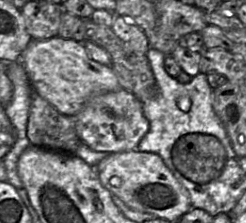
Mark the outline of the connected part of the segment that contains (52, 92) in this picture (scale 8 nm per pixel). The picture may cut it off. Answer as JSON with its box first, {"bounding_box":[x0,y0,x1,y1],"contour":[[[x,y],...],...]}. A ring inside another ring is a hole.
{"bounding_box":[20,36,121,117],"contour":[[[60,36],[32,40],[23,51],[20,62],[33,90],[66,116],[74,117],[96,95],[121,89],[111,66],[91,59],[83,42]]]}

